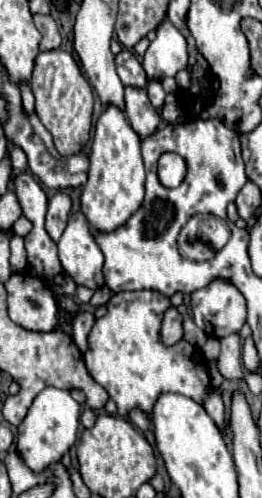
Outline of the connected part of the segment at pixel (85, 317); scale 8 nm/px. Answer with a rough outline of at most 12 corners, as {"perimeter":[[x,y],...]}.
{"perimeter":[[92,312],[74,318],[72,340],[84,352],[86,336],[94,324]]}

